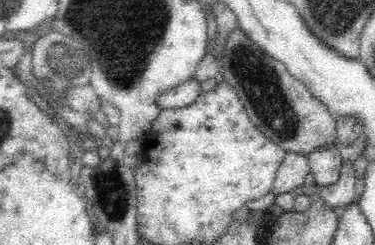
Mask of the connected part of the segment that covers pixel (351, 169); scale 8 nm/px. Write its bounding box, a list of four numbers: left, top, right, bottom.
[317,162,359,209]

